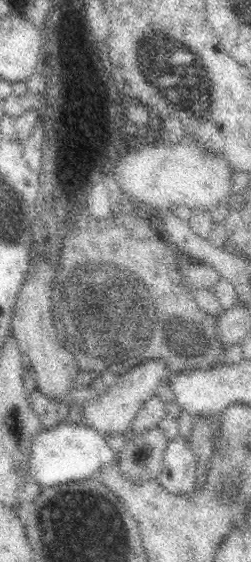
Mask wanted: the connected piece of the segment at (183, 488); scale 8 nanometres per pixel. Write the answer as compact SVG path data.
M177 432L169 437L168 449L164 453L159 482L174 495L190 497L194 493L195 459L190 442L184 441Z

